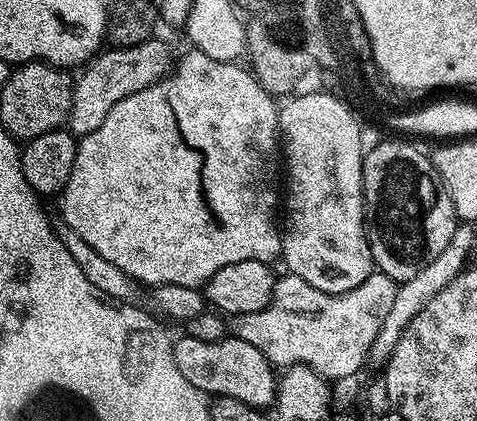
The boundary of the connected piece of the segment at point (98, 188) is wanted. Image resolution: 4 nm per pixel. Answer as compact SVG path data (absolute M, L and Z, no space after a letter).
M189 49L185 56L176 60L172 72L160 79L155 85L151 85L147 89L143 89L139 93L131 93L131 97L123 97L123 101L119 101L119 105L115 105L115 109L111 109L111 113L107 113L107 118L103 120L103 125L99 125L99 129L95 129L95 133L87 133L80 136L77 152L75 153L75 165L71 169L71 177L67 181L65 190L60 196L61 216L60 218L75 233L79 233L79 237L83 237L83 241L87 241L87 245L91 245L91 249L95 249L95 253L99 253L99 257L112 261L114 265L119 265L119 269L123 269L123 273L127 273L131 278L136 279L138 284L146 285L150 288L162 287L163 285L187 285L198 289L204 288L205 282L211 277L215 277L215 273L219 269L224 269L227 265L235 265L241 261L259 261L267 264L274 262L281 253L281 233L282 228L279 226L279 191L277 195L277 167L279 171L279 132L277 129L277 113L278 104L275 102L274 96L263 89L263 85L253 75L252 70L241 68L240 62L234 61L224 63L223 61L215 61L215 57L207 57L207 53L196 49Z

